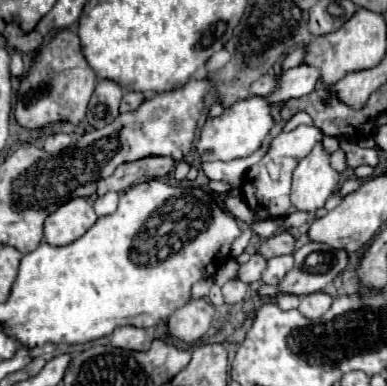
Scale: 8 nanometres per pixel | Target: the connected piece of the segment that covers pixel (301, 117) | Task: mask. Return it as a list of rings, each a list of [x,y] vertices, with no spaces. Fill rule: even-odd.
[[[297,112],[287,124],[285,124],[285,128],[283,130],[295,130],[299,124],[313,124],[313,120],[311,120],[311,116],[307,114],[307,112]]]

